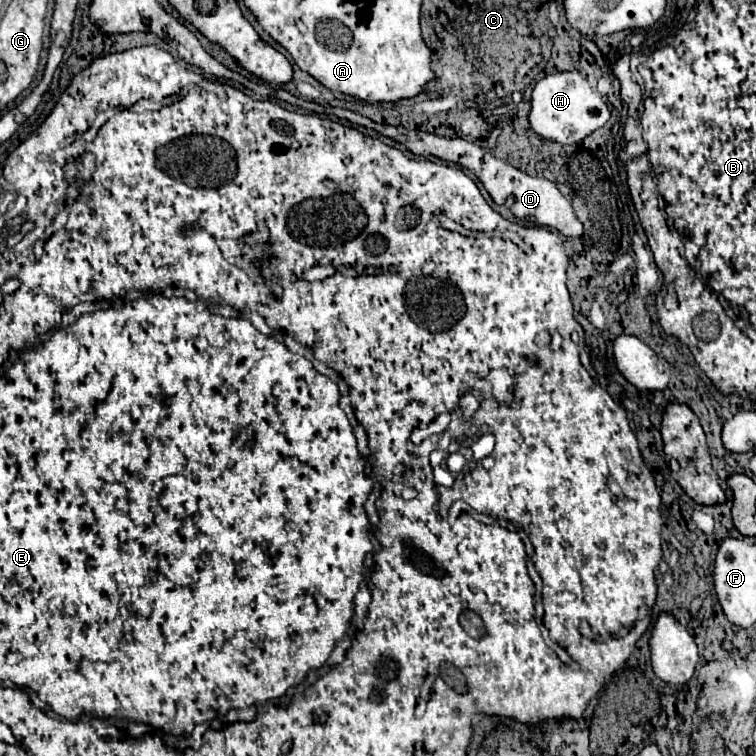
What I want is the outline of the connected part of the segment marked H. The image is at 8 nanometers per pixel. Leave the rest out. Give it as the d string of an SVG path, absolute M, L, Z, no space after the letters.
M555 72L537 82L531 100L529 124L545 140L559 144L577 144L609 122L609 108L579 72Z

